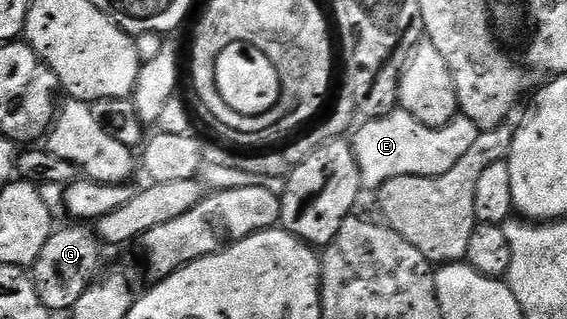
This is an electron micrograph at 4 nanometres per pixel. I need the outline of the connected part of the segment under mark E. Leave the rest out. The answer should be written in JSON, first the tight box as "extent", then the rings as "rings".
{"extent":[351,111,479,191],"rings":[[[394,111],[385,117],[374,117],[364,123],[366,125],[358,124],[352,130],[351,144],[355,159],[359,163],[362,186],[369,188],[370,185],[373,191],[380,190],[381,185],[387,183],[387,179],[395,179],[399,175],[430,177],[431,175],[443,175],[443,171],[451,171],[451,167],[455,167],[455,163],[459,163],[459,159],[463,159],[463,154],[470,149],[471,143],[475,143],[479,132],[477,125],[471,123],[471,119],[460,115],[454,117],[451,123],[438,129],[432,129],[419,123],[419,119],[415,119],[404,111]]]}

